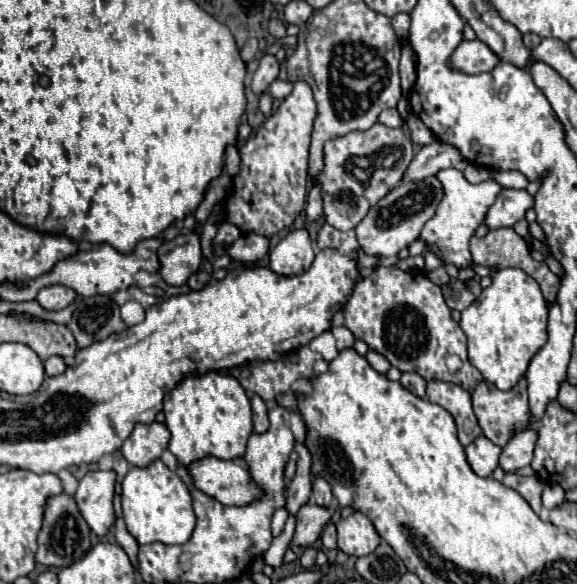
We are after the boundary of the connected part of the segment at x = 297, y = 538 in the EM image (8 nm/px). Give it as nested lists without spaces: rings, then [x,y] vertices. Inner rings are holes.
[[[318,504],[302,506],[302,510],[296,516],[296,530],[294,530],[294,538],[290,544],[292,546],[314,544],[320,538],[322,528],[328,524],[330,518],[332,518],[332,510],[326,510]]]

